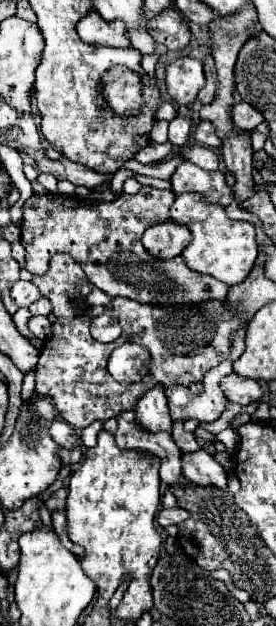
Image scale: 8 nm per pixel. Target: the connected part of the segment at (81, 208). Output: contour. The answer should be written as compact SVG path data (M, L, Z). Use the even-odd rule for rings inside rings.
M142 187L136 195L122 193L112 203L86 205L76 197L32 195L22 205L20 243L26 249L26 269L32 275L48 271L48 259L54 253L68 253L84 267L88 281L110 297L128 297L140 303L202 303L206 299L224 299L228 285L222 281L190 271L180 257L156 261L142 245L140 237L152 223L170 219L170 205L176 195L170 189Z

